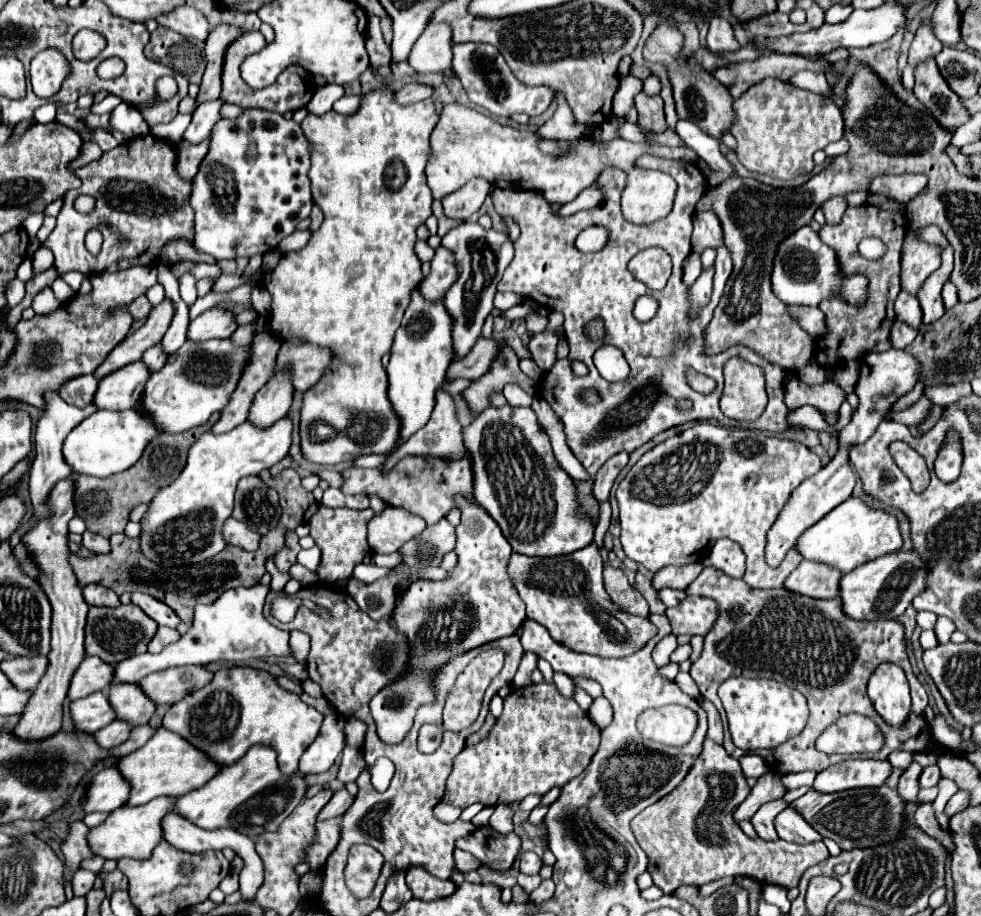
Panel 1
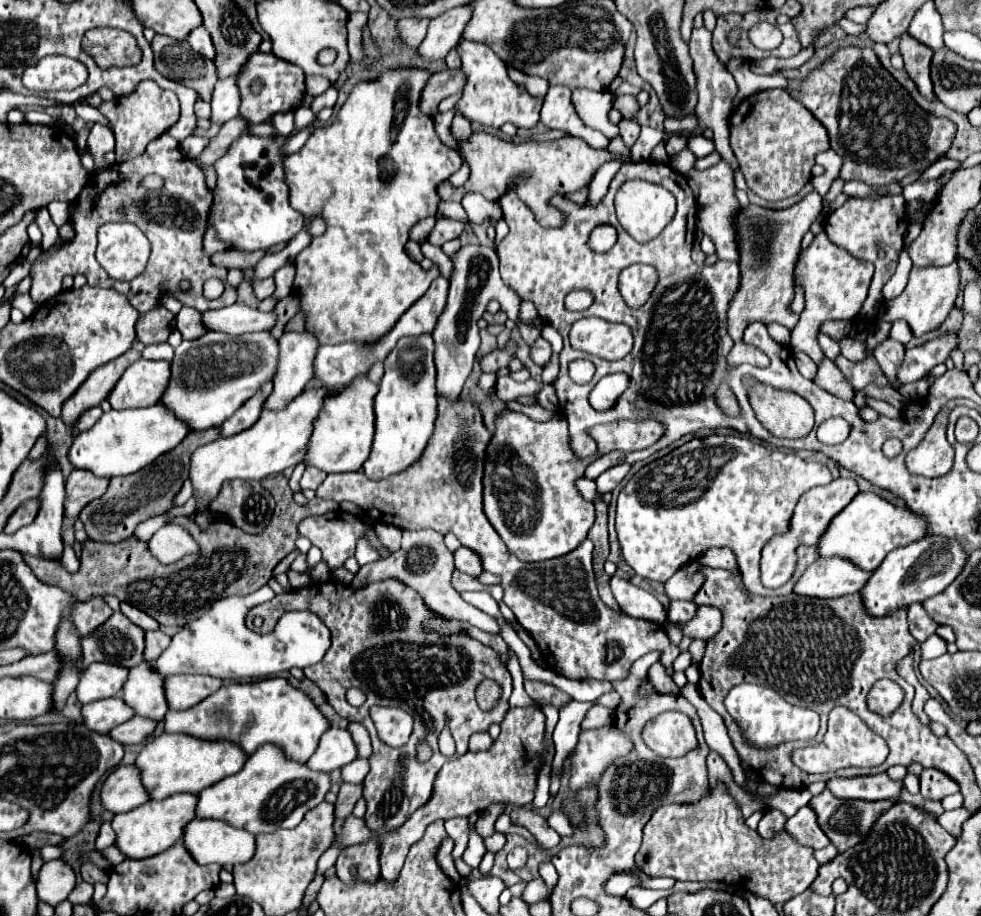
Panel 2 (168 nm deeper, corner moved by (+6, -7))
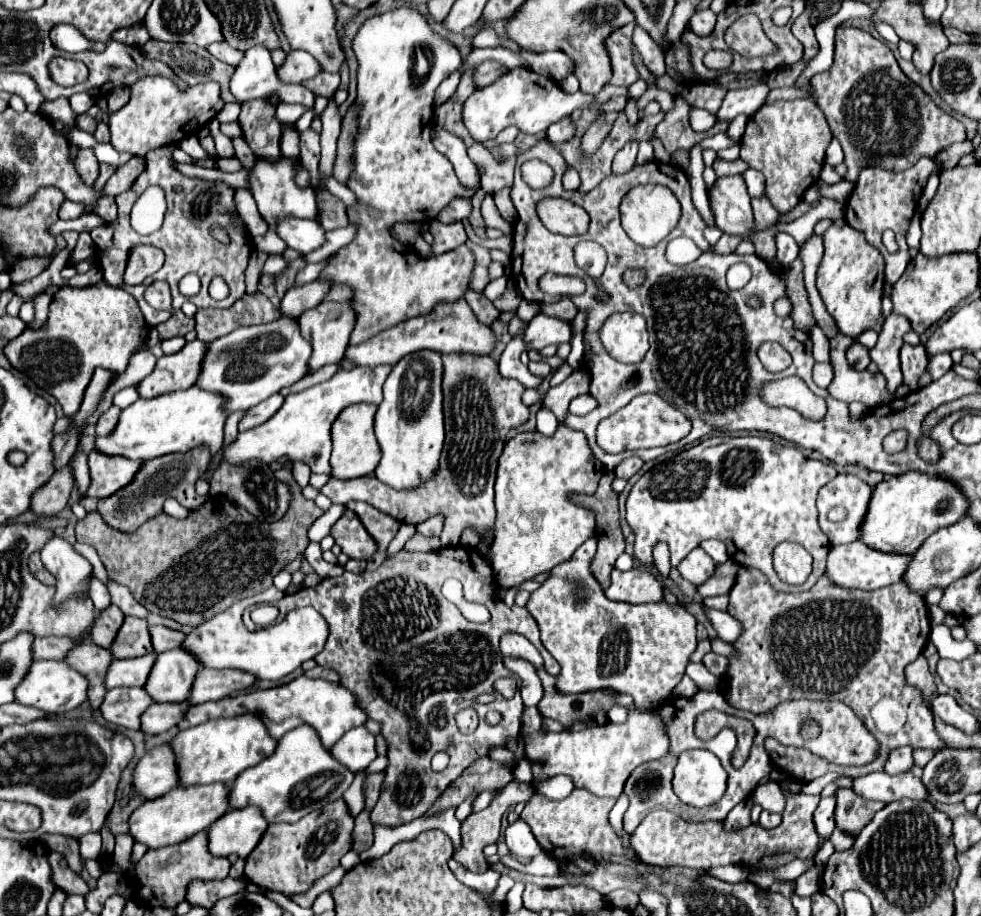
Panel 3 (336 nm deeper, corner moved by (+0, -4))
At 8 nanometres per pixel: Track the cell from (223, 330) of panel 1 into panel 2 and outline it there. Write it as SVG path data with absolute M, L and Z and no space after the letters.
M230 305L222 309L208 309L202 313L202 325L208 331L220 331L230 335L242 335L250 331L266 331L274 325L274 313L260 313L246 305Z

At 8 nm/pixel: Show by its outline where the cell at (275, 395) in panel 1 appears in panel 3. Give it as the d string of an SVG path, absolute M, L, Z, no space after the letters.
M322 302L316 308L310 308L304 314L300 314L298 324L300 324L300 332L304 334L304 338L308 338L308 342L312 342L314 352L310 358L310 372L316 372L324 364L334 364L334 362L342 360L342 356L350 344L352 328L356 324L356 312L352 310L352 306L348 302Z

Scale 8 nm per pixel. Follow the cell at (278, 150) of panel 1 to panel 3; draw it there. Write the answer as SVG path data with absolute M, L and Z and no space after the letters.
M288 218L288 220L280 220L276 230L278 236L300 254L310 254L320 246L324 246L326 242L326 230L316 220Z

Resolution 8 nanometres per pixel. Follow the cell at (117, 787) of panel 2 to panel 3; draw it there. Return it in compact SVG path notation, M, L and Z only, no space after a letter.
M168 742L148 750L142 756L134 770L134 784L148 800L154 800L180 786L178 762Z

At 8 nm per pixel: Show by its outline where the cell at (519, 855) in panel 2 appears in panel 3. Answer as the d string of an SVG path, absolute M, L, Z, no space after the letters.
M520 818L514 824L508 824L508 828L504 830L504 838L506 838L506 846L510 848L510 854L514 854L514 856L534 858L534 856L542 854L540 844L536 842L534 834L530 832L530 826Z

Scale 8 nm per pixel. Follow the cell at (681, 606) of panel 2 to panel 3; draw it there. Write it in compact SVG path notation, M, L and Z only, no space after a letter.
M708 610L708 618L712 622L712 626L716 628L718 636L726 642L736 642L740 638L740 634L744 632L742 630L742 624L732 618L728 612L720 612L720 610Z

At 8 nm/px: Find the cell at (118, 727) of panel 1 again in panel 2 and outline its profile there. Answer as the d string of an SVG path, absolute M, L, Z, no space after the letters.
M132 717L130 721L114 727L108 735L110 739L122 743L122 745L134 745L134 743L142 743L156 727L156 721L150 721L146 717Z

